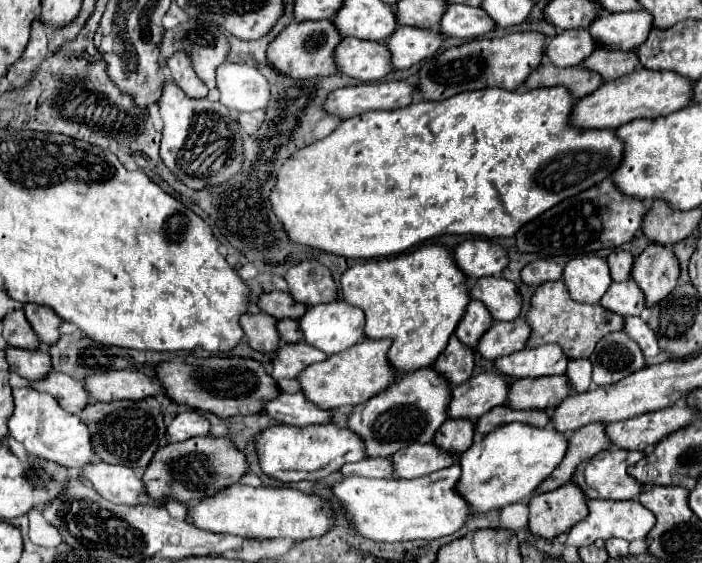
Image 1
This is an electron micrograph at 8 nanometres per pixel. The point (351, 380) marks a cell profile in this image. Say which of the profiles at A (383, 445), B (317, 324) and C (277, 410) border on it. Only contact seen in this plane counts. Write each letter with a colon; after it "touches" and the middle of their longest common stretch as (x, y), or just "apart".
A: touches (379, 392)
B: touches (347, 348)
C: touches (311, 400)

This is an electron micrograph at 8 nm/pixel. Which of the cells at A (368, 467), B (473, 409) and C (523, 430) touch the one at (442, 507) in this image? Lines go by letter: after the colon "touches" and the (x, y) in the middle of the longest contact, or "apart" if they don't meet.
A: touches (367, 477)
B: apart
C: touches (460, 491)

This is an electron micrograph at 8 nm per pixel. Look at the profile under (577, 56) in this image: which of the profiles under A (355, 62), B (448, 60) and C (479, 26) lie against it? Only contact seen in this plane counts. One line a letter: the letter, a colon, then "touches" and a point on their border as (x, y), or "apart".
A: apart
B: touches (545, 49)
C: apart

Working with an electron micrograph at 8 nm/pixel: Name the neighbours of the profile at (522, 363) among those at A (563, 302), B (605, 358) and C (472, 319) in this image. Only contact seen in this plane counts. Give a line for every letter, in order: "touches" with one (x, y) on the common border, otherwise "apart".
A: touches (552, 343)
B: apart
C: apart

